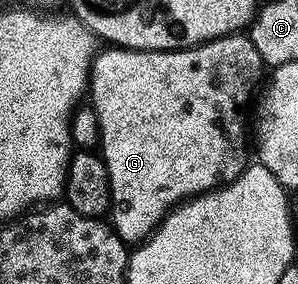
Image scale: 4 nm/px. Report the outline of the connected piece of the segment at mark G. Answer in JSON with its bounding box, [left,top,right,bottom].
[90,33,262,245]

